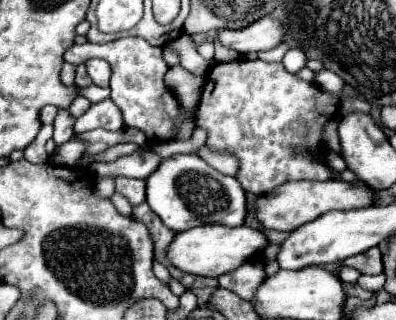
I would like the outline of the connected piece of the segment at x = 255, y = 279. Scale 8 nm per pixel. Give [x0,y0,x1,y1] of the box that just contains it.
[219,262,267,302]

